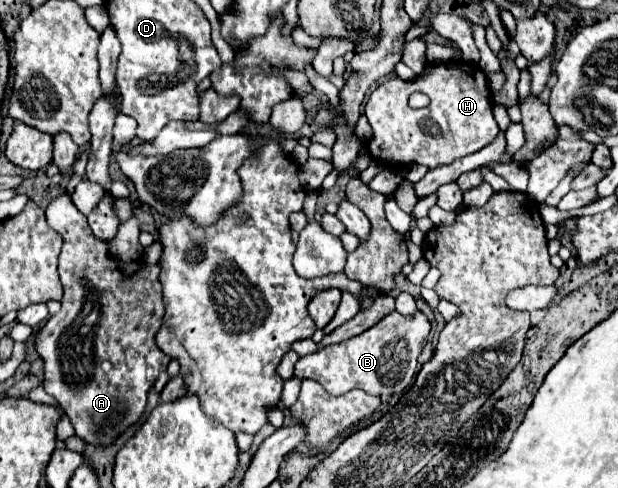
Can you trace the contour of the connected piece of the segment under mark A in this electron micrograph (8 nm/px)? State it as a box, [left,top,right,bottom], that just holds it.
[36,191,170,445]

